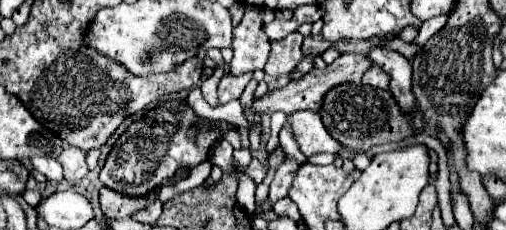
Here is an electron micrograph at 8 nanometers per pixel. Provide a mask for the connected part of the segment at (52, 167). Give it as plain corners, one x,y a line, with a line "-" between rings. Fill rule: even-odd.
35,157
31,159
31,167
39,173
43,173
49,181
61,181
63,179
63,171
59,167
59,163
51,157

